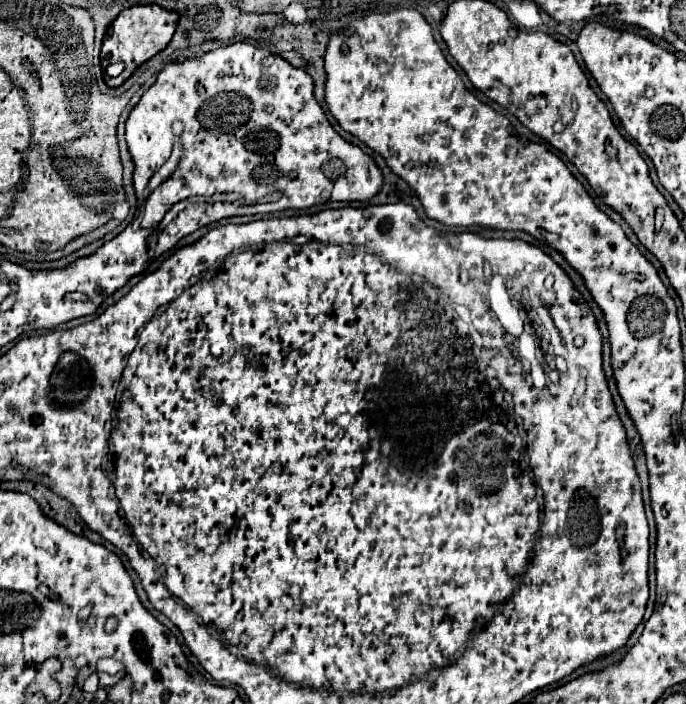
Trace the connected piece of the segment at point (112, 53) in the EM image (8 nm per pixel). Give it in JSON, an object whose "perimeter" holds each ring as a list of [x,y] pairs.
{"perimeter":[[[132,6],[128,10],[124,10],[112,22],[112,26],[108,28],[108,32],[104,36],[104,42],[102,42],[102,54],[100,54],[102,70],[106,70],[106,66],[110,66],[110,64],[118,64],[118,62],[124,64],[124,70],[122,70],[120,76],[108,76],[104,72],[106,86],[118,88],[120,84],[124,84],[134,74],[134,70],[140,64],[144,64],[146,60],[156,56],[160,50],[164,50],[168,46],[168,42],[172,40],[176,24],[178,24],[178,14],[170,12],[170,10],[164,10],[160,6]]]}

